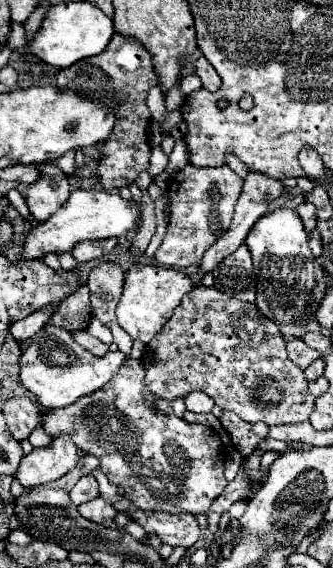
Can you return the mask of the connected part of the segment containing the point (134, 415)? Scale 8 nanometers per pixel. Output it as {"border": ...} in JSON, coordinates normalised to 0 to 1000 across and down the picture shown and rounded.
{"border":[[[387,629],[387,632],[363,643],[357,657],[333,667],[333,674],[321,674],[321,681],[303,681],[297,688],[285,688],[285,692],[273,692],[273,695],[261,695],[261,699],[249,699],[249,702],[231,702],[231,710],[201,713],[201,717],[189,717],[189,720],[153,720],[153,724],[141,724],[141,727],[129,731],[129,748],[123,748],[123,752],[129,752],[135,762],[153,766],[153,769],[171,769],[171,766],[189,766],[189,762],[213,766],[213,769],[219,769],[219,780],[225,780],[237,790],[261,794],[261,801],[285,801],[285,805],[303,812],[297,826],[321,836],[321,843],[327,843],[333,850],[357,850],[357,854],[375,861],[381,875],[405,886],[411,896],[429,896],[429,900],[435,900],[435,896],[447,896],[447,900],[502,900],[502,903],[622,903],[634,882],[640,882],[640,879],[676,861],[676,854],[682,854],[682,843],[676,843],[676,836],[670,836],[676,787],[670,787],[670,780],[664,780],[664,773],[658,773],[658,762],[640,759],[640,755],[622,752],[622,748],[562,745],[562,741],[526,734],[526,727],[520,727],[508,706],[471,702],[465,695],[453,695],[453,692],[429,681],[429,664],[435,664],[435,650],[429,650],[423,636]]]}

